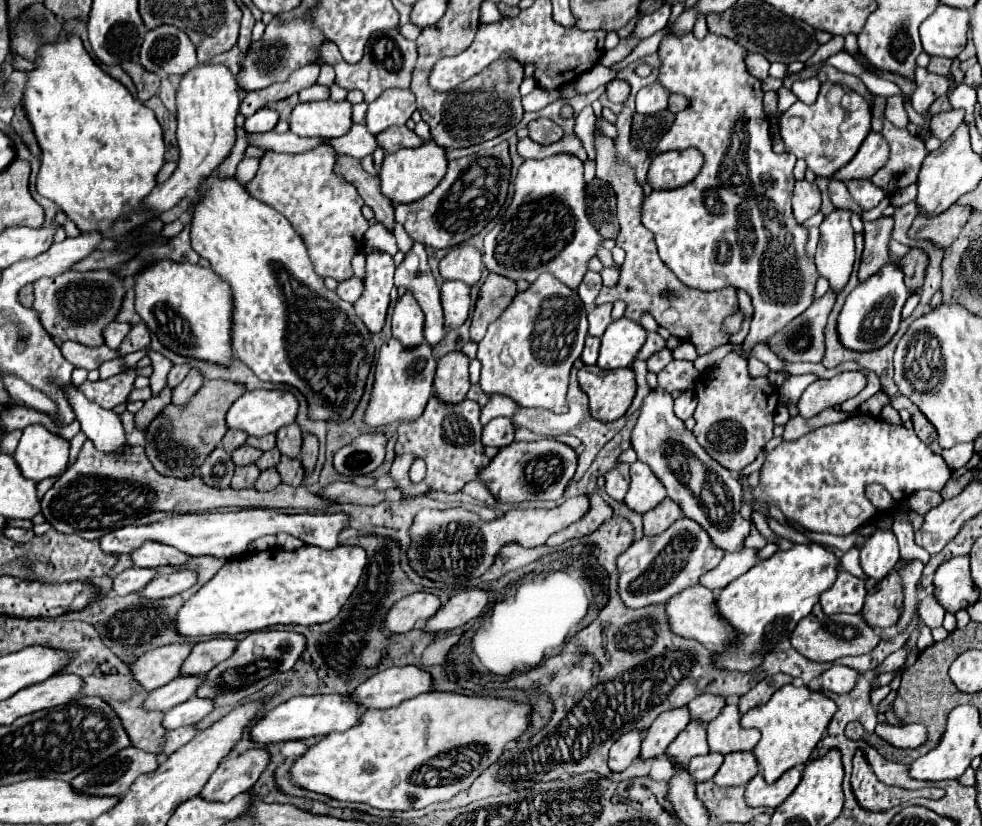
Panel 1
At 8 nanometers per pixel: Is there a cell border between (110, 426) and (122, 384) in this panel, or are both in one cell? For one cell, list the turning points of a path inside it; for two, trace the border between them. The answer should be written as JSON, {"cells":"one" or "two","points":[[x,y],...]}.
{"cells":"two","points":[[79,388],[79,390],[90,401],[97,403],[100,407],[102,407],[102,409],[113,410]]}

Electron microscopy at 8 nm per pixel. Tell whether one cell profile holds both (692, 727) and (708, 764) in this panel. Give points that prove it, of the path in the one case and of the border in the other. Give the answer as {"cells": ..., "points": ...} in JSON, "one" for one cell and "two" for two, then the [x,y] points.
{"cells":"two","points":[[687,768],[687,766],[689,766],[690,759],[696,758],[700,755],[708,754],[709,752]]}

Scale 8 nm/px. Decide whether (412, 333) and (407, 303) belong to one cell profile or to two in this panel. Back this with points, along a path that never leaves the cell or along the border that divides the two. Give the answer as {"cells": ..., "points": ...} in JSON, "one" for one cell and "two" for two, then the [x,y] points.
{"cells":"one","points":[[413,332]]}

